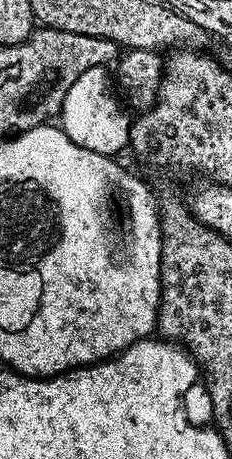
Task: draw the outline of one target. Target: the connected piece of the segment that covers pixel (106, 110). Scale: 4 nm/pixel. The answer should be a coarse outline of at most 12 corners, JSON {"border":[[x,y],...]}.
{"border":[[106,66],[85,69],[57,119],[71,143],[115,157],[133,119]]}

